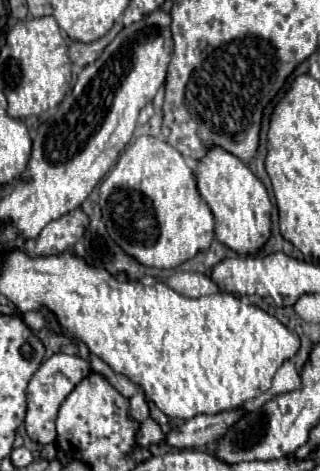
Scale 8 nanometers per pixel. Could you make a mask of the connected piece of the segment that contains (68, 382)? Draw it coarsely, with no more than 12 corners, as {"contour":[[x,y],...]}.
{"contour":[[54,354],[28,384],[26,432],[56,442],[64,398],[90,376],[80,356]]}

